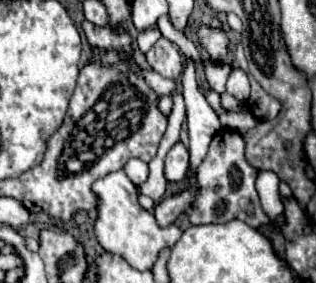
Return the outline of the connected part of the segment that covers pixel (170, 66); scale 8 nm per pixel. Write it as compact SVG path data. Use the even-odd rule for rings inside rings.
M160 37L154 43L154 47L146 53L146 59L148 59L148 65L166 79L178 79L182 75L182 69L184 69L182 55L176 49L176 45L166 37Z

